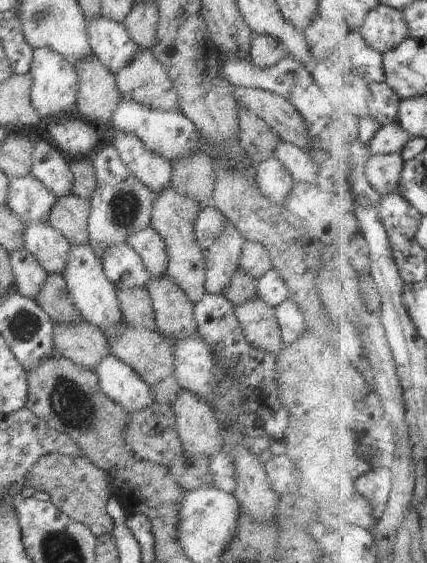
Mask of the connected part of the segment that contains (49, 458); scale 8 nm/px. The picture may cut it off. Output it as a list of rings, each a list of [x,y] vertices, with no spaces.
[[[58,453],[41,456],[25,476],[25,487],[36,492],[45,491],[50,494],[50,502],[72,521],[85,526],[96,538],[110,534],[115,527],[113,520],[107,514],[105,504],[109,495],[115,494],[103,471],[94,467],[86,457],[72,458]]]

